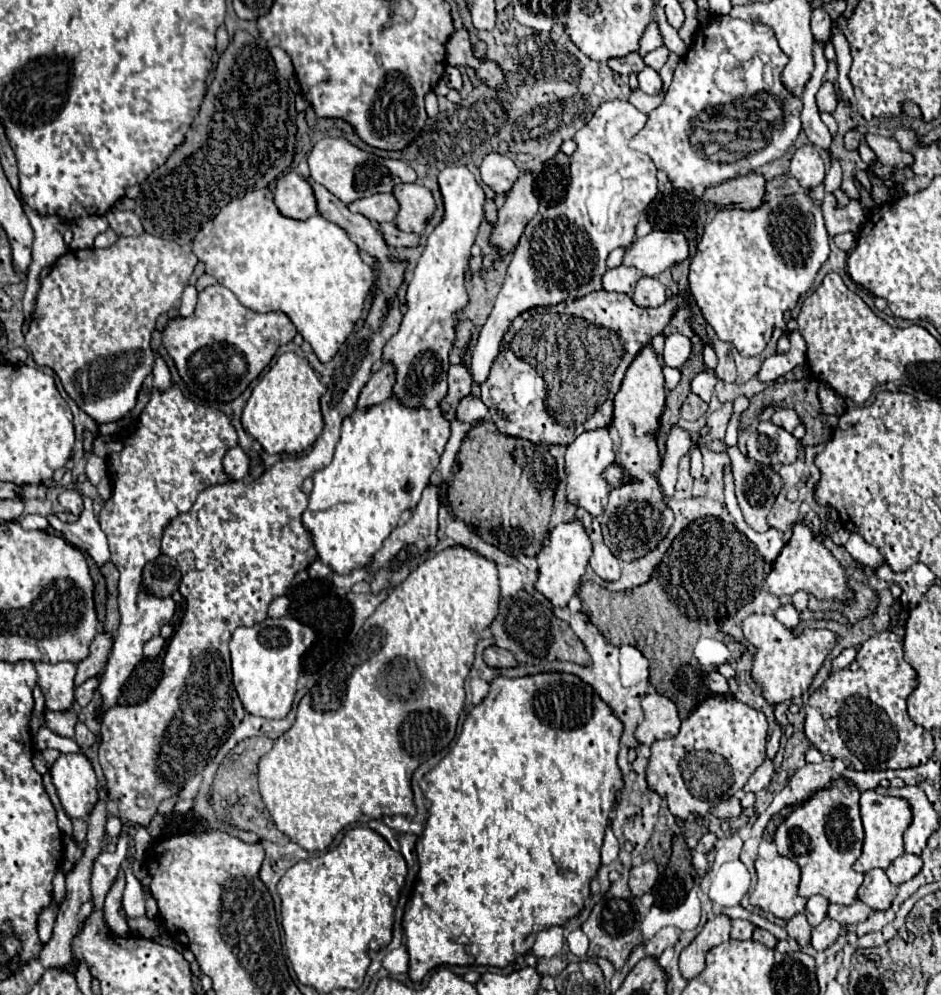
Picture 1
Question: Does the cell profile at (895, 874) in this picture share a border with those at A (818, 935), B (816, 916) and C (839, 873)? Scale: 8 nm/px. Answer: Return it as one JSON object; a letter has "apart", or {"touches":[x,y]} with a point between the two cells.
{"A":"apart","B":"apart","C":"apart"}

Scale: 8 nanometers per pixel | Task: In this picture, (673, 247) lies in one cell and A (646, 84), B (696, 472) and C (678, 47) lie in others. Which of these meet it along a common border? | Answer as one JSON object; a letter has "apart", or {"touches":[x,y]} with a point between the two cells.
{"A":"apart","B":"apart","C":"apart"}

